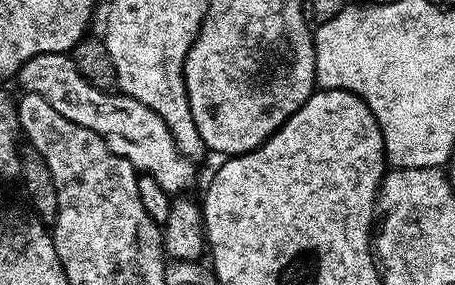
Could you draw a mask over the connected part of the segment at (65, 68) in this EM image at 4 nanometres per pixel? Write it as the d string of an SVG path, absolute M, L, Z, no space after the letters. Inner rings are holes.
M42 54L25 60L17 75L18 82L20 91L41 96L41 100L46 100L53 112L61 112L65 120L73 120L73 124L97 132L113 153L129 160L139 174L153 176L167 194L179 196L190 191L187 189L195 182L196 163L181 156L165 120L161 120L153 108L145 108L141 100L133 100L122 92L98 90L77 72L67 54Z

